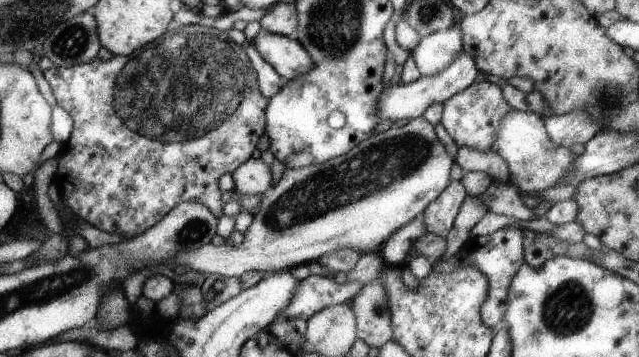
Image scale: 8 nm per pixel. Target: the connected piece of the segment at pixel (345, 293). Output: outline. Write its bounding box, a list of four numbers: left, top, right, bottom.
[278,274,365,321]

